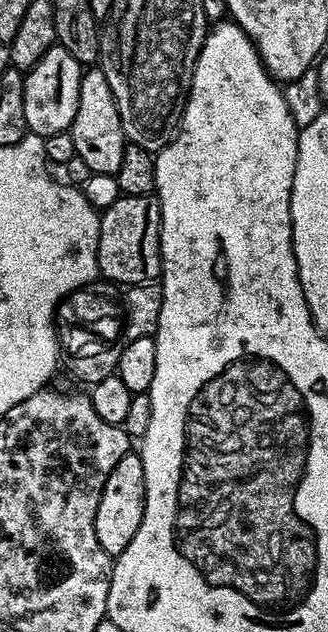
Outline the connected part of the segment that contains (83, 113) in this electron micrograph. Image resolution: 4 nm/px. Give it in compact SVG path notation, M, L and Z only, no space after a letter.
M89 66L82 71L79 82L79 110L75 110L71 131L76 156L87 162L90 173L116 176L119 162L123 162L123 150L127 141L123 122L119 118L119 106L115 106L115 94L111 94L107 74L103 74L99 66Z

